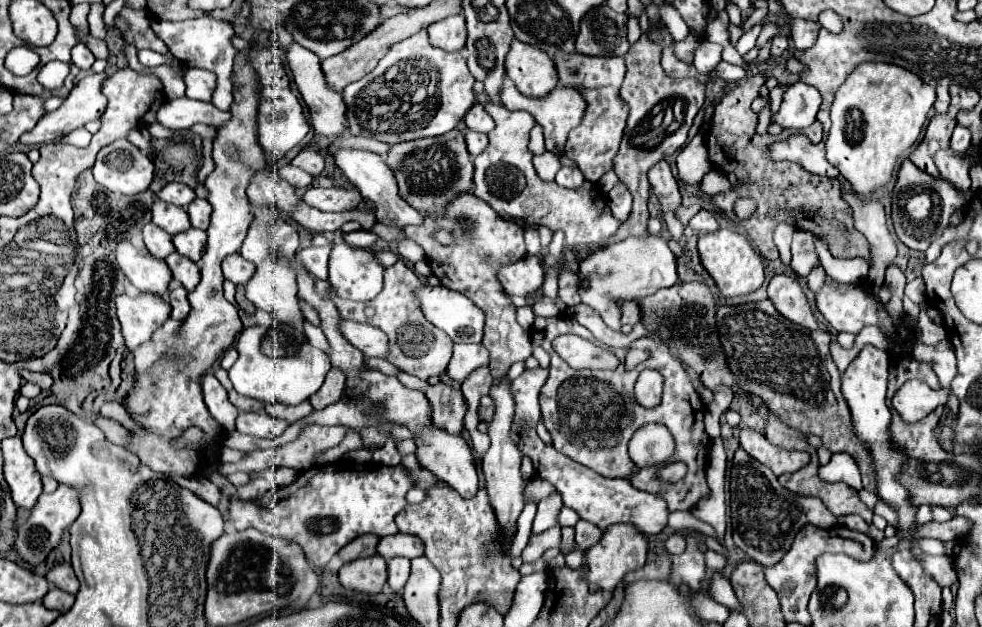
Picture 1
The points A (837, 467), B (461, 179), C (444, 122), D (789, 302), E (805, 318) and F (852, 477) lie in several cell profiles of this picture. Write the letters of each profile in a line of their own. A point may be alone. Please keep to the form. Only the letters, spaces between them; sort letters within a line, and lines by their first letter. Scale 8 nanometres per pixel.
A F
B
C
D E

